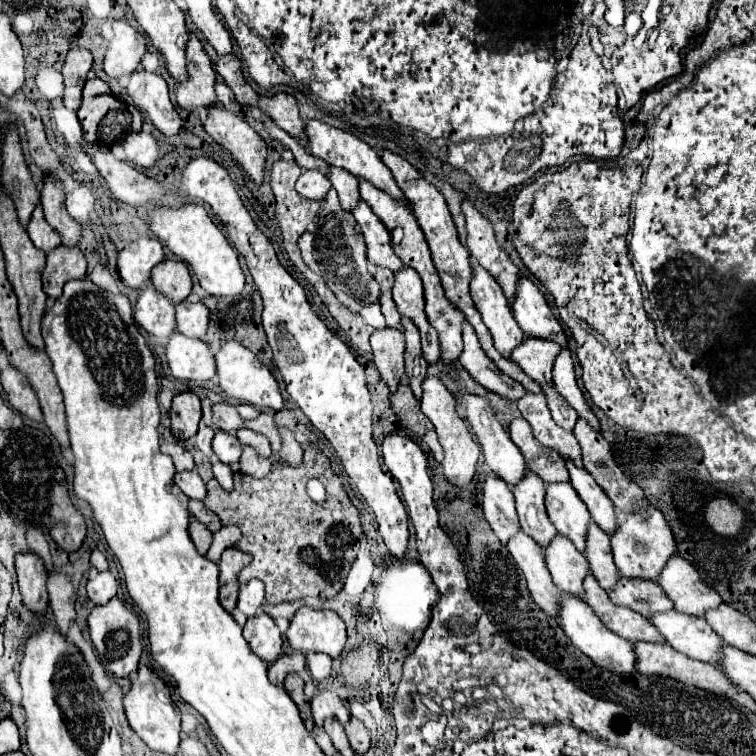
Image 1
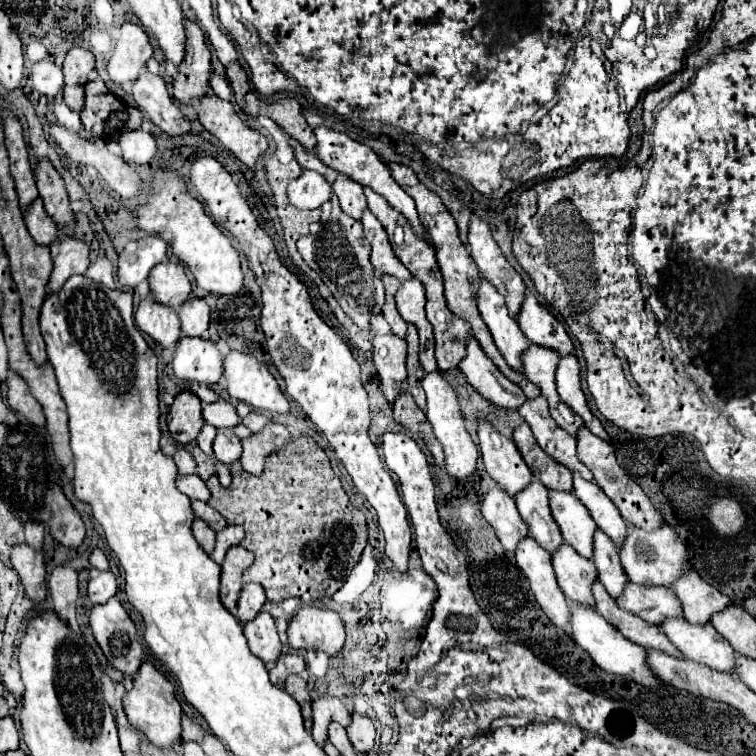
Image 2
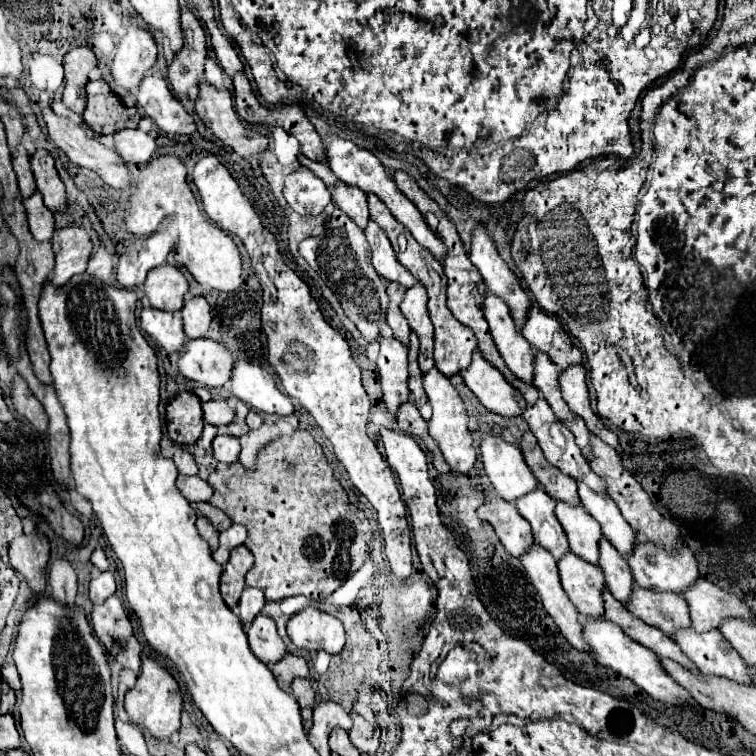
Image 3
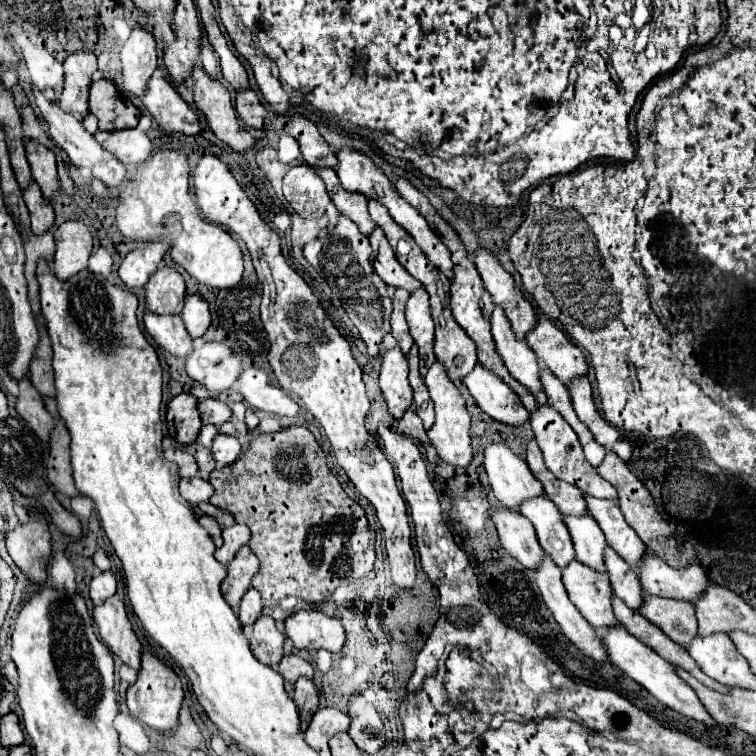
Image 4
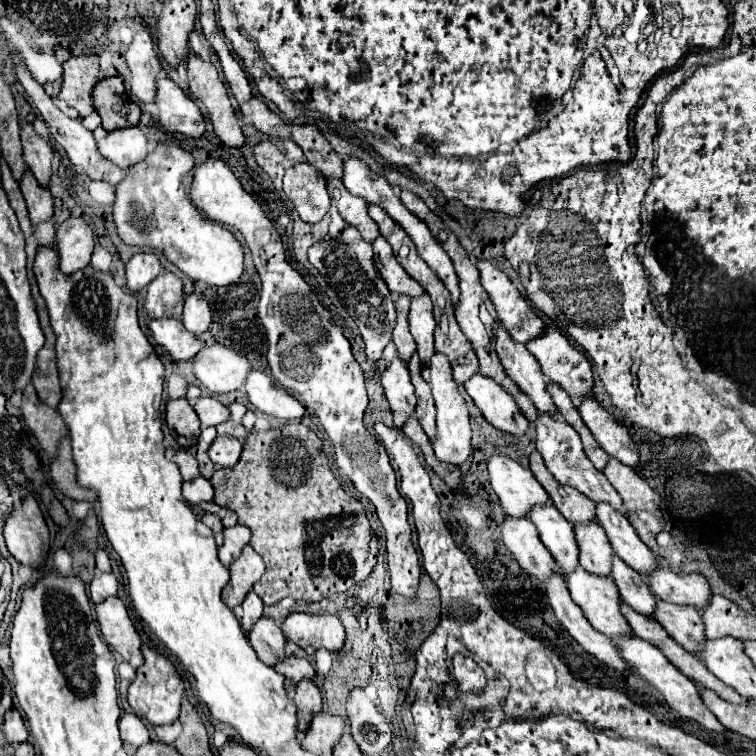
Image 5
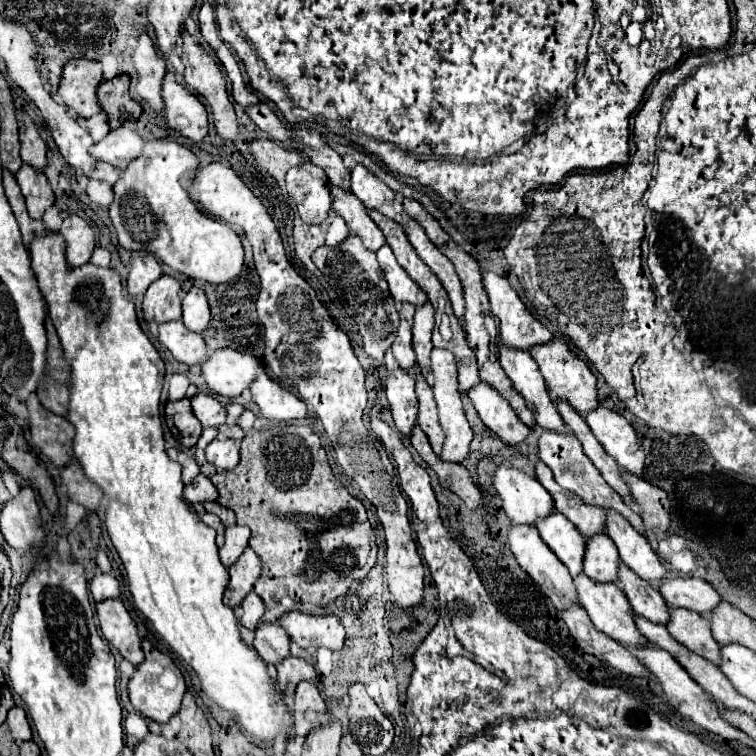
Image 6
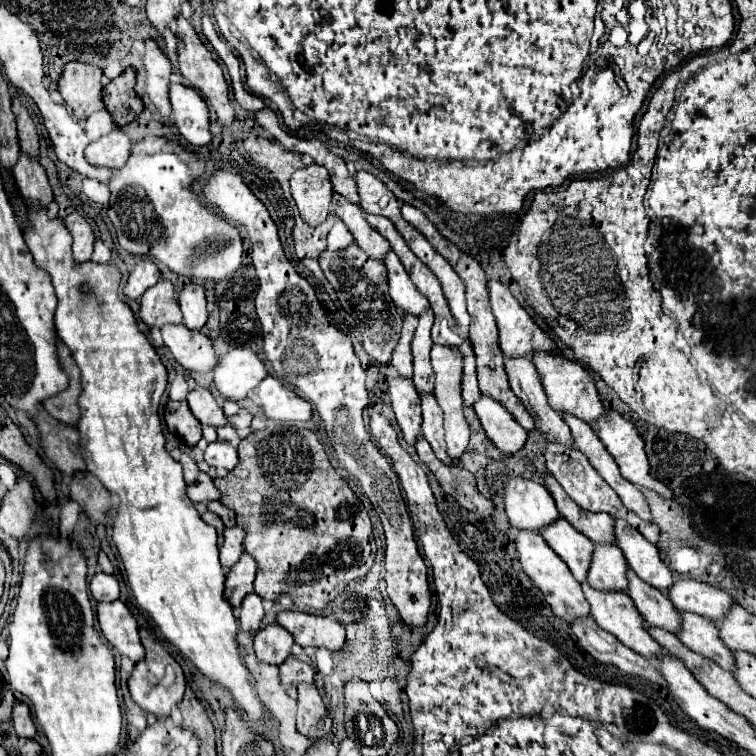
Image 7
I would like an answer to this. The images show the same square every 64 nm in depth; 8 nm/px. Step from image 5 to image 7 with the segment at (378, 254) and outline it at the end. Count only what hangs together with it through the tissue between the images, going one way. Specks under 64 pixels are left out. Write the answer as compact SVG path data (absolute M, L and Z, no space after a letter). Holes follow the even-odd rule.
M388 252L384 260L388 268L388 284L390 284L390 298L392 302L406 314L420 316L430 308L430 302L418 292L418 288L408 278L408 272L400 264L400 258L394 252Z

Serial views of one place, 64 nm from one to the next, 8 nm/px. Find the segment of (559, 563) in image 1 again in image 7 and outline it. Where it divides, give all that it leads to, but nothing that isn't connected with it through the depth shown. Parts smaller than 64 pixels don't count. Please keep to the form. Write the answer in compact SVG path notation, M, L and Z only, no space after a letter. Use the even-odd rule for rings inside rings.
M588 582L582 584L582 590L586 594L586 600L592 606L592 618L596 620L596 624L608 632L612 632L622 644L626 644L628 648L632 648L634 652L652 658L652 656L666 656L666 650L660 648L660 644L656 644L656 640L652 640L652 636L648 636L648 632L644 632L644 618L640 616L638 608L634 606L634 602L630 600L628 594L624 592L598 592L594 588L588 586Z

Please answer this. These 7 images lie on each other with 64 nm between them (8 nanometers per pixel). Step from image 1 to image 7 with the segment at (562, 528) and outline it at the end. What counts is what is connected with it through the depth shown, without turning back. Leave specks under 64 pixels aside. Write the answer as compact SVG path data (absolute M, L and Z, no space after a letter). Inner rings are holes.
M596 544L588 572L588 584L594 590L626 592L626 572L628 564L616 544Z

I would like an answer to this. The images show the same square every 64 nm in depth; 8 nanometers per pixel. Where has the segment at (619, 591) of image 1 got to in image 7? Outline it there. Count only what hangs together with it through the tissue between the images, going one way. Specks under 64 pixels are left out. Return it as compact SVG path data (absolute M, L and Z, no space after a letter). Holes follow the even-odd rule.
M682 612L682 630L676 636L684 640L684 644L690 650L712 658L724 670L736 670L736 660L732 660L732 650L720 640L718 628L712 620L690 612Z

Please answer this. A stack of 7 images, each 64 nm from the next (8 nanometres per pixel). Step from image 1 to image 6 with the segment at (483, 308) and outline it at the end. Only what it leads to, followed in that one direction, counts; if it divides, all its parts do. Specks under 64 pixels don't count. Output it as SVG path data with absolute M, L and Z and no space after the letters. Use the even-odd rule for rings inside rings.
M498 344L498 348L500 348L500 364L508 374L508 378L512 380L514 390L526 400L526 406L534 412L536 424L540 428L564 432L566 424L556 412L556 406L550 402L548 388L530 352L510 350L510 348L504 348L502 344Z

